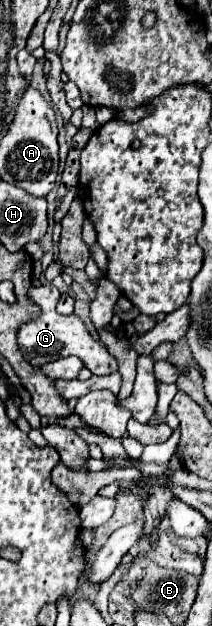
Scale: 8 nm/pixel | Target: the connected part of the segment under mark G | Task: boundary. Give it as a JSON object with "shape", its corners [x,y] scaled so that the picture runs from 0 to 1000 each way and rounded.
{"shape":[[[250,454],[156,457],[127,466],[127,473],[156,486],[175,486],[193,492],[175,508],[118,514],[80,527],[80,550],[90,550],[90,559],[99,559],[99,565],[127,578],[146,578],[156,585],[203,585],[203,581],[222,581],[241,575],[269,575],[269,572],[297,572],[297,569],[363,569],[363,572],[392,575],[392,585],[429,591],[429,597],[552,594],[552,575],[505,562],[486,546],[448,543],[410,530],[401,518],[354,502],[297,505],[259,495],[259,489],[269,489],[269,460]]]}

